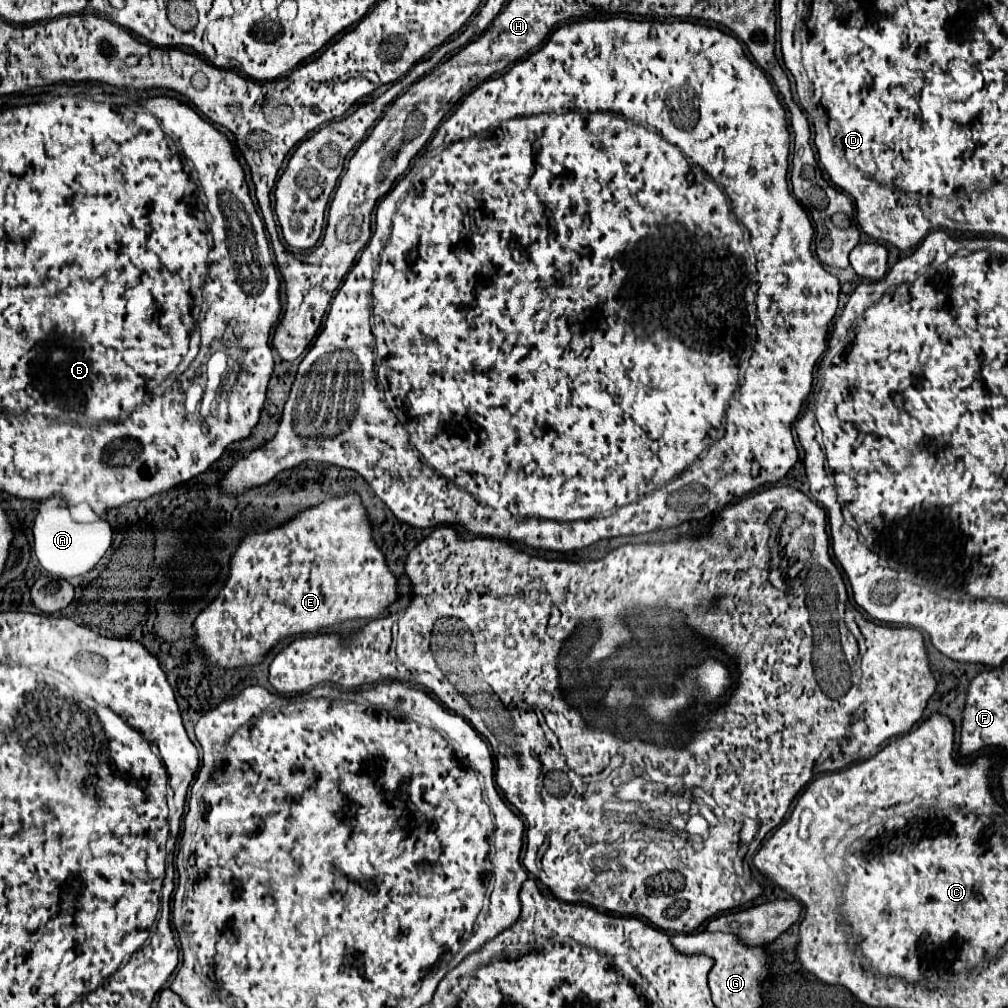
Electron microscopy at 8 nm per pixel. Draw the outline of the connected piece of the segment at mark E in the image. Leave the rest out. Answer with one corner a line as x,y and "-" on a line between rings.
356,493
332,497
330,501
300,513
288,525
268,533
252,533
242,539
230,561
230,577
218,599
194,621
196,645
214,667
254,665
284,637
334,627
348,619
376,619
398,599
396,579
382,551
374,545
372,527

